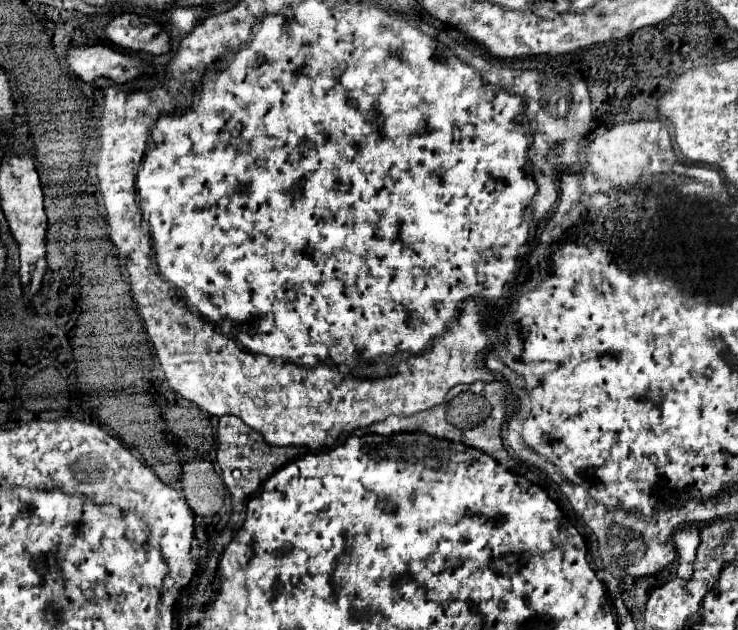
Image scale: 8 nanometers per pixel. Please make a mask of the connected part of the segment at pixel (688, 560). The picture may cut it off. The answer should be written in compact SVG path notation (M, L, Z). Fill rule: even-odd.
M679 530L673 536L677 554L679 554L679 566L677 566L677 576L681 578L691 578L693 574L693 562L695 562L695 550L699 546L699 532L697 530Z

